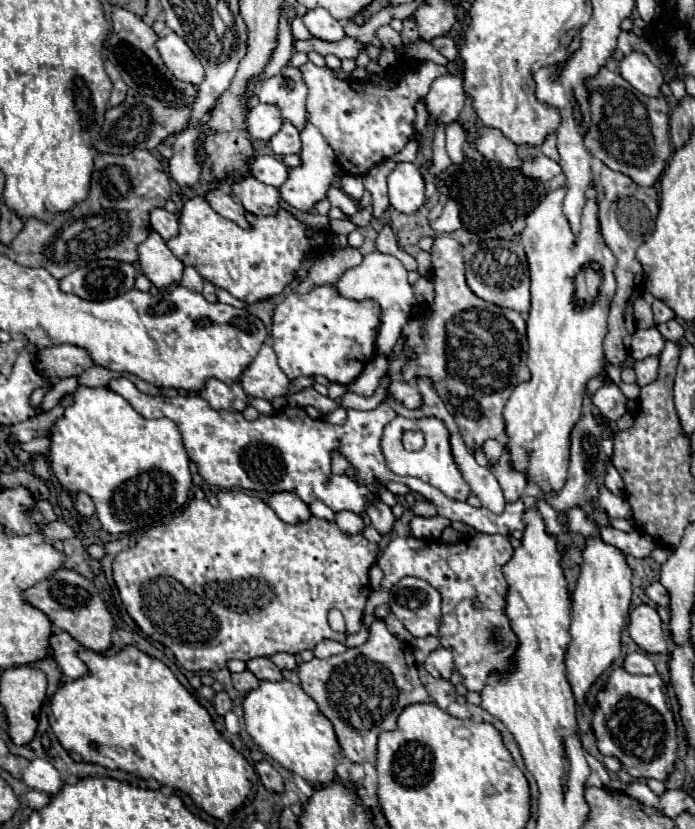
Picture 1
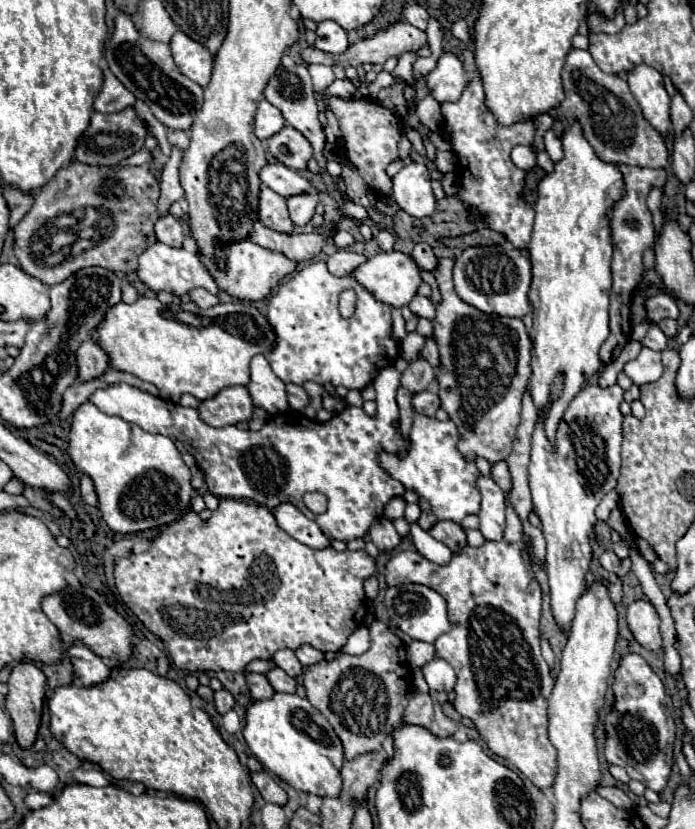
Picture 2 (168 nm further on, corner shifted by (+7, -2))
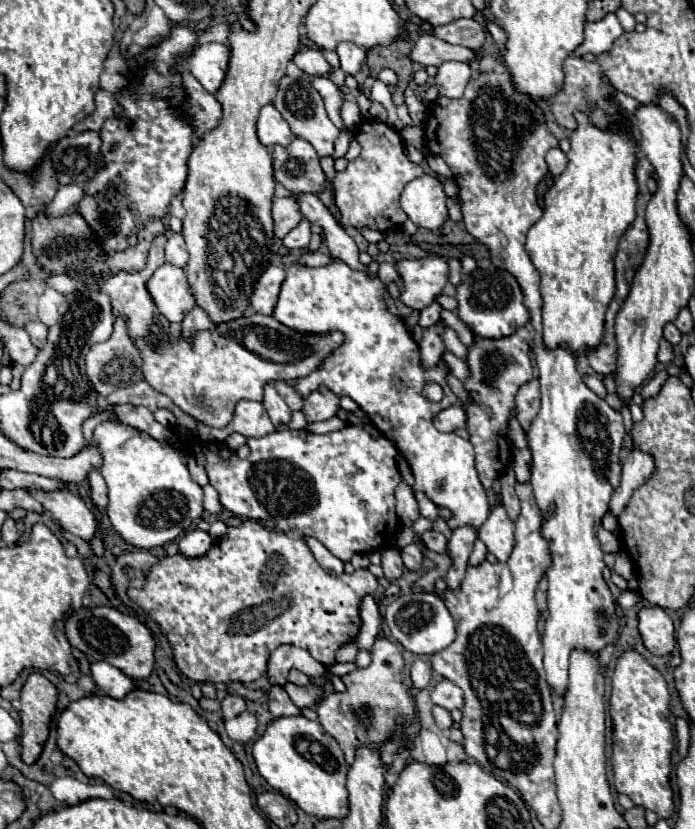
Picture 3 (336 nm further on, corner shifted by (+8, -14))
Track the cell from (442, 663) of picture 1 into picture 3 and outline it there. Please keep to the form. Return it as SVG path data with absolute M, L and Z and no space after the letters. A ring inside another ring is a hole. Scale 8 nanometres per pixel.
M448 679L440 681L432 691L432 701L444 709L462 709L464 707L464 693L460 687L450 683Z

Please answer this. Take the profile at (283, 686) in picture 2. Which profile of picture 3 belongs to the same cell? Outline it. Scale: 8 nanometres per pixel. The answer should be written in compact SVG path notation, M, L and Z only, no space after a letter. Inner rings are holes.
M310 683L306 687L298 687L298 685L288 685L284 687L286 693L290 695L290 699L300 707L314 707L318 703L318 699L322 697L324 693L324 687L322 685L316 685L316 683Z

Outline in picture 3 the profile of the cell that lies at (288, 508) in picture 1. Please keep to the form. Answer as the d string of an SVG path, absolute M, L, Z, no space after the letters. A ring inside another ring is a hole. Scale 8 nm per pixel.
M308 537L306 543L308 543L310 551L316 555L320 567L322 567L326 573L330 573L330 575L342 575L342 573L344 573L344 561L340 561L336 555L332 555L320 541Z

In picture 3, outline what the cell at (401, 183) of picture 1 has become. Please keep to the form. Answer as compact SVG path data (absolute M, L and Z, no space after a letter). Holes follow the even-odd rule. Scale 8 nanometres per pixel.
M422 175L412 179L402 191L402 209L418 225L426 229L438 229L448 219L446 193L442 181L434 175Z

